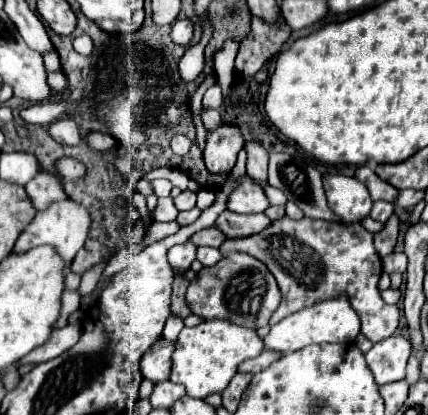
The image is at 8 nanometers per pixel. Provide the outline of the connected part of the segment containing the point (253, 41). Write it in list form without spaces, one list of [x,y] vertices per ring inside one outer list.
[[[252,16],[252,34],[240,42],[240,50],[234,62],[234,76],[238,80],[252,78],[270,56],[276,56],[282,44],[290,38],[290,28],[284,18],[274,24],[264,22],[262,18]]]

